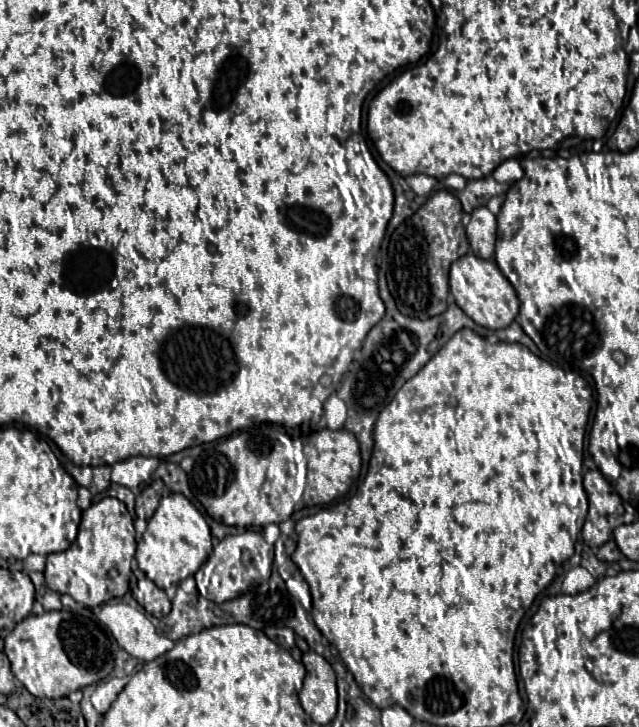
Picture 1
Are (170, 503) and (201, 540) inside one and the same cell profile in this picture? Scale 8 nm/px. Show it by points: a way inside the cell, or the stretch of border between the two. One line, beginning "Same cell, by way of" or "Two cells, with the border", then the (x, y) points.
Same cell, by way of (175, 524)

